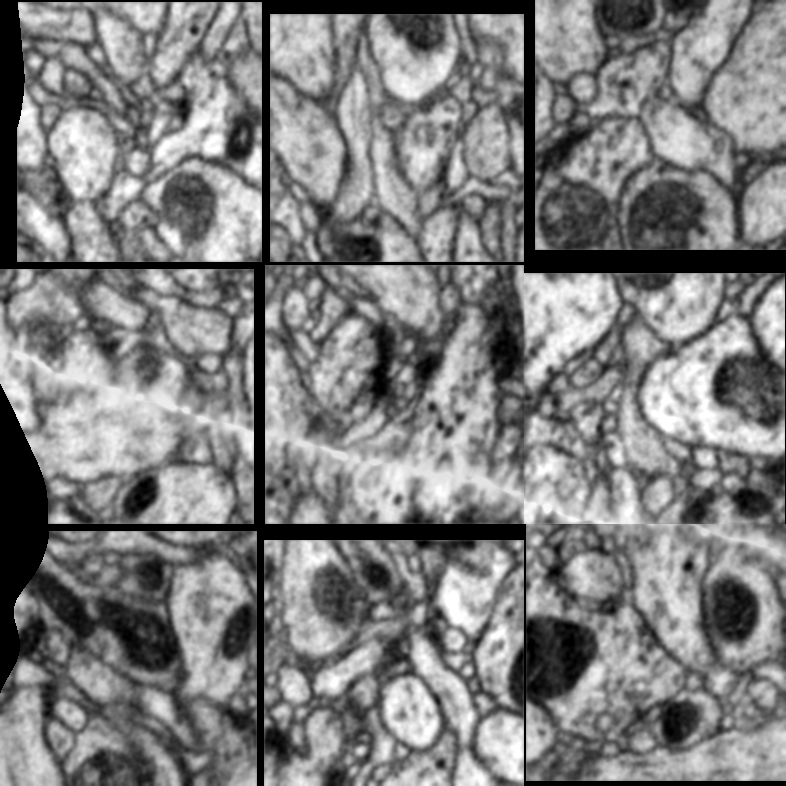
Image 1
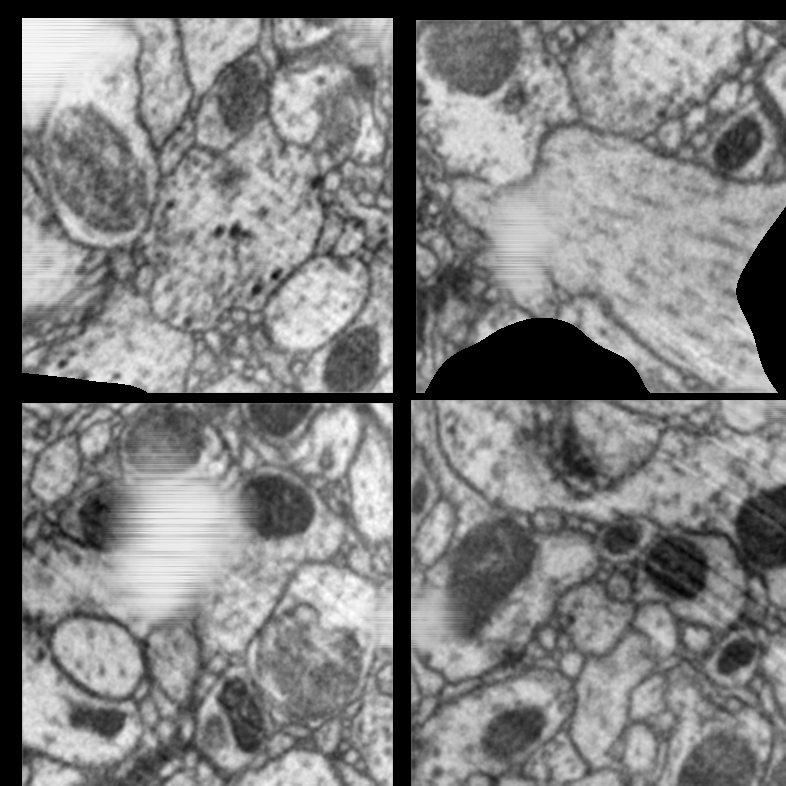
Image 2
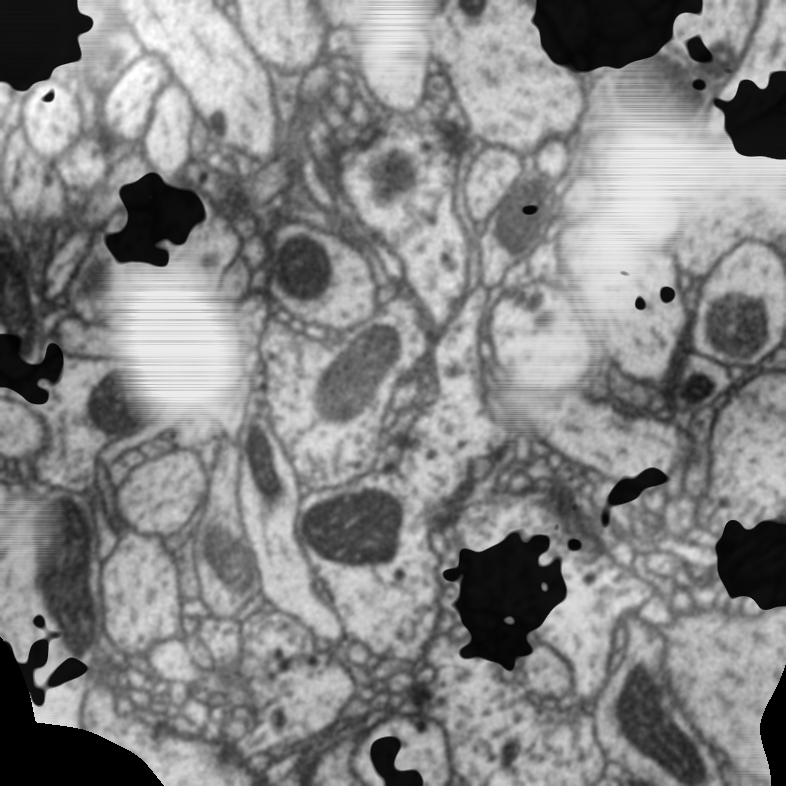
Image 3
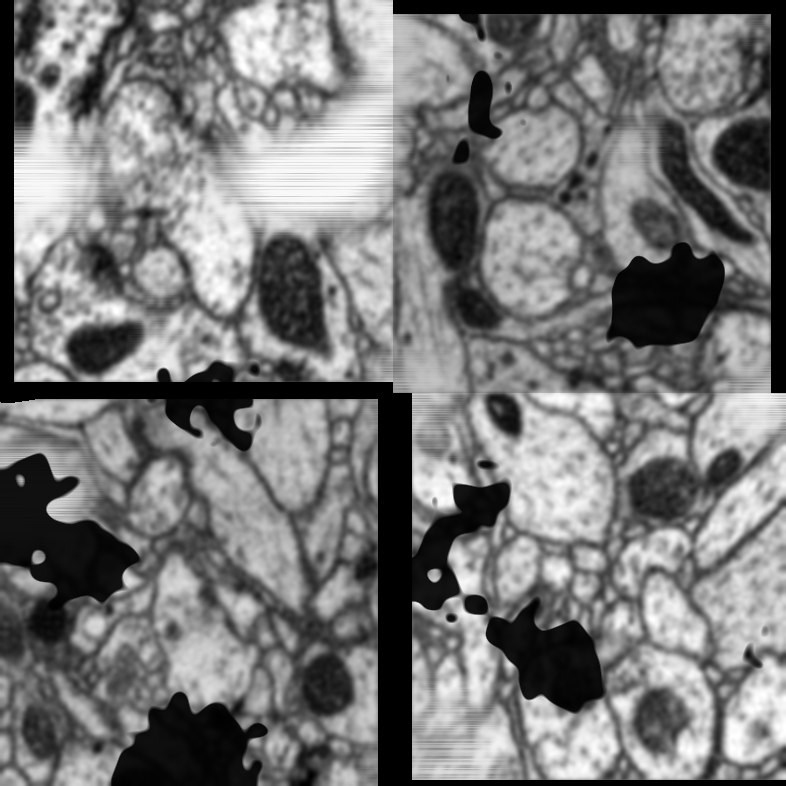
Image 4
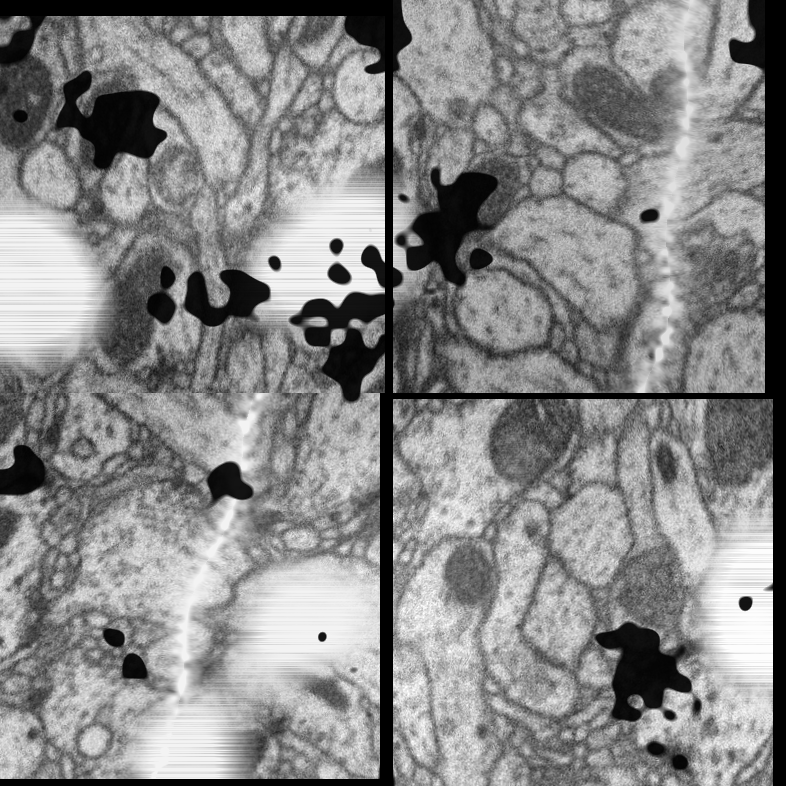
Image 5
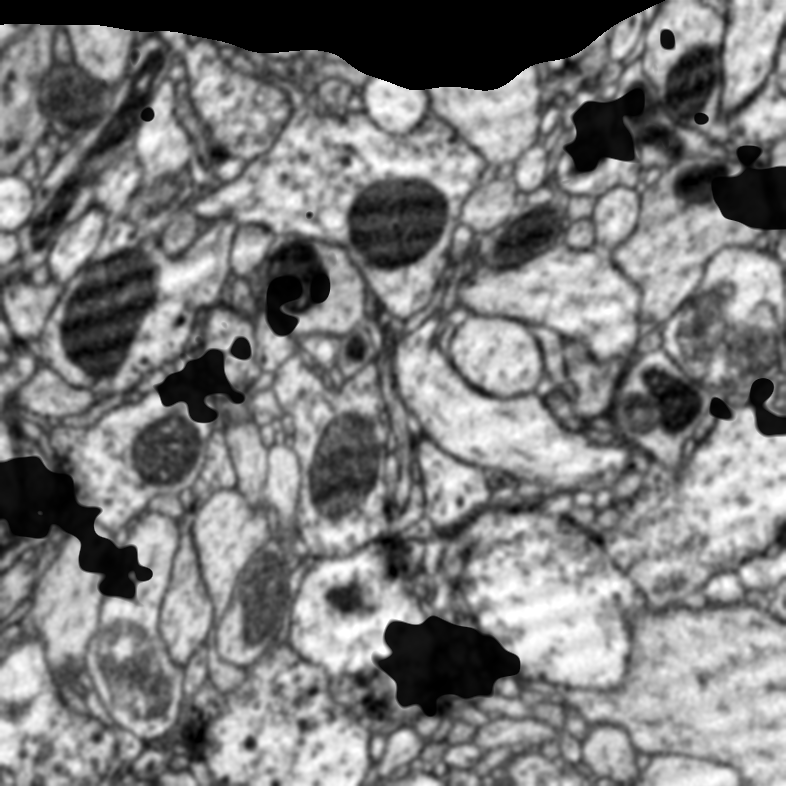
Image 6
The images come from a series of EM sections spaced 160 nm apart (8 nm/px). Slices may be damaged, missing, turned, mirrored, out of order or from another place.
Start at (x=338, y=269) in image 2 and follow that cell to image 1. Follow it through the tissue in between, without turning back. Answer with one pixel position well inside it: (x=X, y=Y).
(x=515, y=749)

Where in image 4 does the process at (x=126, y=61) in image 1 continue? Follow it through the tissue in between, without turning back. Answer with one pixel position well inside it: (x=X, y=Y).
(x=112, y=447)

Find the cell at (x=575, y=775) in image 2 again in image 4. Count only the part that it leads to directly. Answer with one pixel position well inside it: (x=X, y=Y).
(x=590, y=76)

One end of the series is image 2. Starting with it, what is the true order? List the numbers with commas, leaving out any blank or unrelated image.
2, 6, 5, 3, 4, 1

